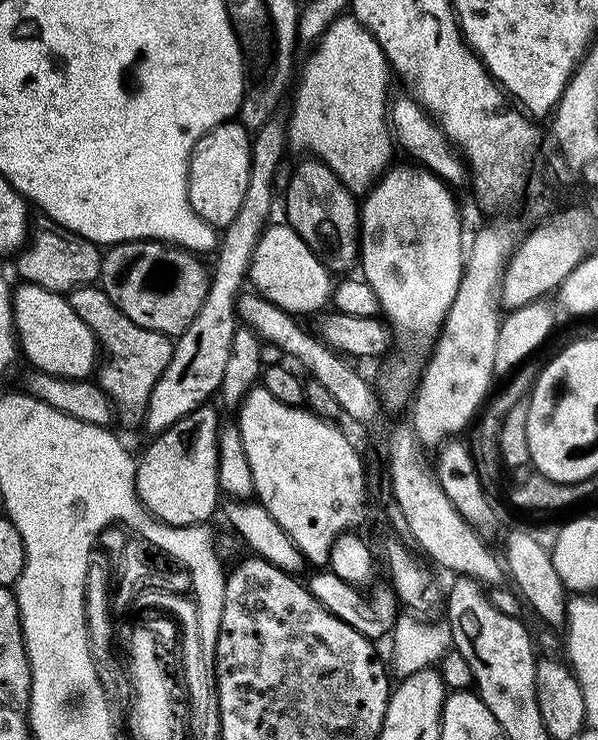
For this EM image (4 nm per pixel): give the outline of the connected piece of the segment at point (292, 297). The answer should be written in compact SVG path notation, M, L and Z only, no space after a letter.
M269 223L267 230L258 238L247 279L251 287L274 302L274 306L291 312L297 318L311 317L329 307L334 287L333 273L317 256L316 251L292 229L291 224L276 223Z

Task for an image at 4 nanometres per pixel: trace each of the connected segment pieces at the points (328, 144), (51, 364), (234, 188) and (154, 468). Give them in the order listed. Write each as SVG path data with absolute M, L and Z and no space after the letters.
M351 14L337 16L312 49L314 49L312 57L302 64L304 73L302 71L299 73L300 85L296 84L294 88L296 97L292 100L292 113L286 116L291 147L305 148L308 151L305 153L330 166L330 170L334 170L336 177L353 194L367 193L393 163L394 137L390 131L388 60L375 38Z
M21 283L19 287L12 293L12 322L16 325L16 339L23 359L25 356L35 371L67 380L91 377L98 364L98 345L90 326L74 314L70 302L61 293L33 284Z
M233 118L214 126L194 146L188 159L188 197L198 218L217 230L223 230L238 214L242 198L246 198L246 182L250 182L252 136L249 129Z
M206 403L198 410L186 414L186 418L178 418L178 422L174 422L174 426L164 432L155 433L149 439L152 441L149 442L148 449L139 453L136 461L136 497L140 499L140 505L154 519L166 522L169 526L208 524L215 512L217 515L218 505L222 500L218 482L218 434L222 417L212 407L211 403Z

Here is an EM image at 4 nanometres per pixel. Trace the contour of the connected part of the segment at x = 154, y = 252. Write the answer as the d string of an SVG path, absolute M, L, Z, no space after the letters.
M123 240L120 244L113 244L101 255L99 287L104 289L105 294L130 318L130 322L138 322L146 330L154 330L163 336L173 338L181 336L194 322L194 314L202 310L202 302L208 293L209 269L199 255L189 252L174 244L165 244L163 240Z

